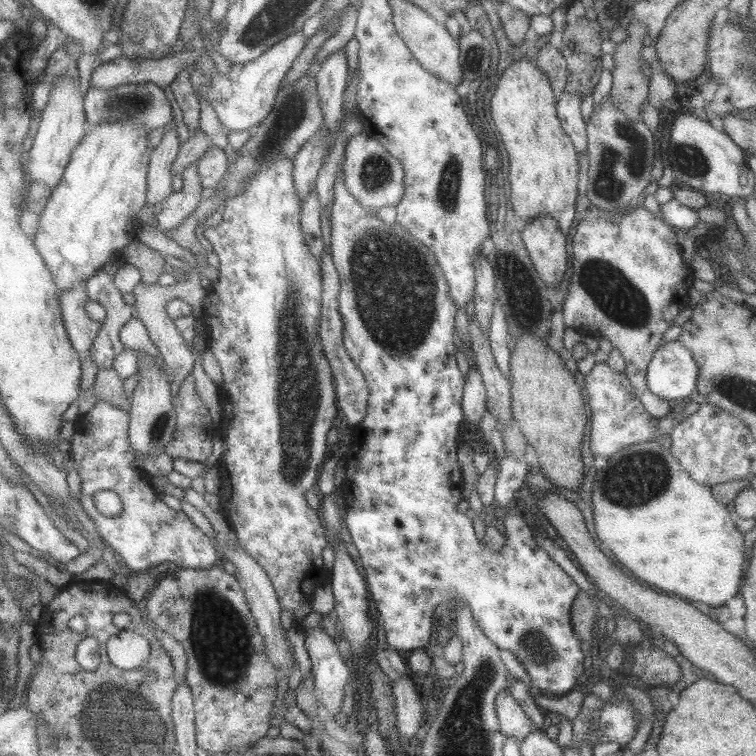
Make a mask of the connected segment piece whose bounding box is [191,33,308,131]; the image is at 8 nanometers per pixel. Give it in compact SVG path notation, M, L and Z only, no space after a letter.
M298 33L289 36L282 43L271 47L270 51L266 51L258 60L245 65L235 65L227 74L221 74L216 68L213 68L213 72L209 76L203 76L195 68L193 75L191 75L193 86L200 90L201 96L212 106L219 121L227 128L227 131L249 131L257 128L273 112L275 102L277 102L277 94L285 88L281 87L281 83L289 74L293 62L301 56L307 42L305 34Z

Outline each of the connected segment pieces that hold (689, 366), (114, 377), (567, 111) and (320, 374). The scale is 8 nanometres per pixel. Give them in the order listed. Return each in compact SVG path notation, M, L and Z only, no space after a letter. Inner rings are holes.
M681 342L659 345L646 366L645 382L657 398L677 401L696 391L697 363Z
M105 368L98 372L93 392L99 402L110 400L111 404L118 404L119 408L132 409L132 402L129 395L123 390L123 377L115 368Z
M565 91L560 95L557 102L557 116L563 132L570 137L577 152L586 152L586 124L581 118L579 98Z
M279 157L257 172L257 176L247 184L246 191L240 195L235 195L234 199L227 202L224 208L221 223L216 227L206 227L203 232L204 236L212 244L214 251L219 256L220 268L217 283L213 283L207 289L209 291L210 301L207 305L207 315L205 323L209 325L209 349L216 357L223 372L223 386L221 390L224 417L220 425L228 427L226 442L229 444L223 463L220 465L221 476L221 499L220 512L225 520L231 526L235 534L235 539L241 548L247 550L255 561L268 572L272 583L277 590L283 609L287 609L295 614L297 608L307 604L312 610L312 603L315 600L313 592L319 584L332 583L333 568L325 568L323 562L323 550L331 542L331 537L326 526L321 522L321 516L317 509L311 508L305 500L305 494L309 490L316 490L316 482L319 480L320 468L325 462L325 456L334 451L329 445L327 434L333 428L333 420L339 412L338 408L338 391L336 388L335 373L331 366L330 360L326 355L322 341L321 324L322 324L322 300L323 300L323 273L320 260L313 254L309 243L307 242L305 232L302 227L302 203L300 192L295 184L294 160Z

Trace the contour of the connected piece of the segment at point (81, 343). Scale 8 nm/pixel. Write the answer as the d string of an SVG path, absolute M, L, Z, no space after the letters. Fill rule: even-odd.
M88 280L83 281L78 287L73 287L60 295L63 322L65 322L71 342L78 349L82 359L89 356L104 324L104 322L95 322L91 316L87 316L87 283Z

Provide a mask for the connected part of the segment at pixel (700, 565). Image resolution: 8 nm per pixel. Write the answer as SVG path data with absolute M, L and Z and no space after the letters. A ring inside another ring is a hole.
M655 441L635 443L610 454L605 466L593 476L591 510L600 545L642 584L719 607L739 592L746 566L743 535L735 529L733 512L714 499L707 485L697 484L663 445Z

